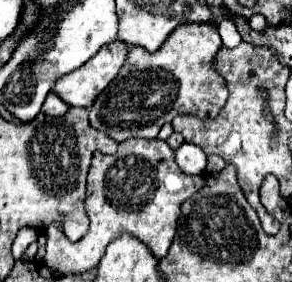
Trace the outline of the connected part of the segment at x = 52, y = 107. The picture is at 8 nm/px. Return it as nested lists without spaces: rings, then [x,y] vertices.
[[[48,94],[44,106],[42,106],[42,114],[46,116],[52,116],[52,118],[60,118],[62,114],[68,112],[70,106],[66,106],[66,102],[62,102],[56,94]]]

